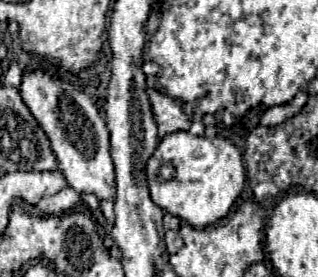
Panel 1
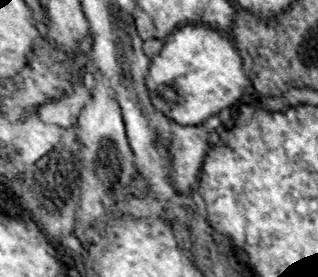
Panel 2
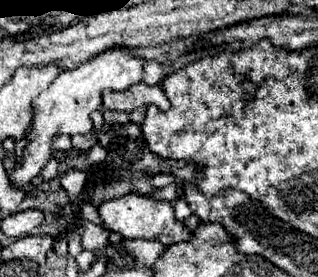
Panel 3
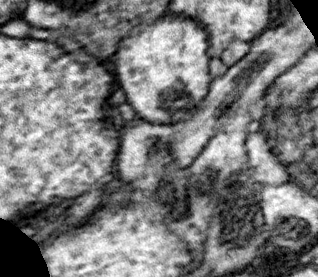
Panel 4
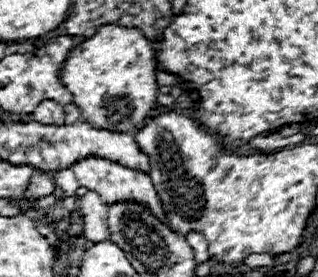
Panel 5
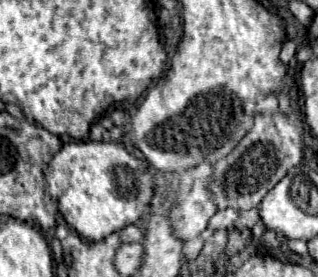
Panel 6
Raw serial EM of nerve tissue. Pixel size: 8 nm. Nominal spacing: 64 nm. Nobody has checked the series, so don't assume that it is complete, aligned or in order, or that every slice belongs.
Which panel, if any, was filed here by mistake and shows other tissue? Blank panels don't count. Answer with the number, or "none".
3

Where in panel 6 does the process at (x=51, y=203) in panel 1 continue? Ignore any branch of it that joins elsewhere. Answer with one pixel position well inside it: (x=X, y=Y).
(x=221, y=219)

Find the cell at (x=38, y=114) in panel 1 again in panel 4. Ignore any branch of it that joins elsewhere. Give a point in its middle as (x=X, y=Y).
(x=226, y=153)

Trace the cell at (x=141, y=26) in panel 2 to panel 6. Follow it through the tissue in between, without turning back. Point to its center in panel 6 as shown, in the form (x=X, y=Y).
(x=128, y=260)

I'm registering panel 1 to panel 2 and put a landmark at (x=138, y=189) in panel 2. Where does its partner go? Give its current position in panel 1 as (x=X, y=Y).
(x=97, y=100)

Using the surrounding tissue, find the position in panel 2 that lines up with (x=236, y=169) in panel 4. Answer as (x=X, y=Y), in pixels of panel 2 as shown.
(x=87, y=126)

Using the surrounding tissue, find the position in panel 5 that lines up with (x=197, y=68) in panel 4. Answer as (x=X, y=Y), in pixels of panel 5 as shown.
(x=85, y=101)

